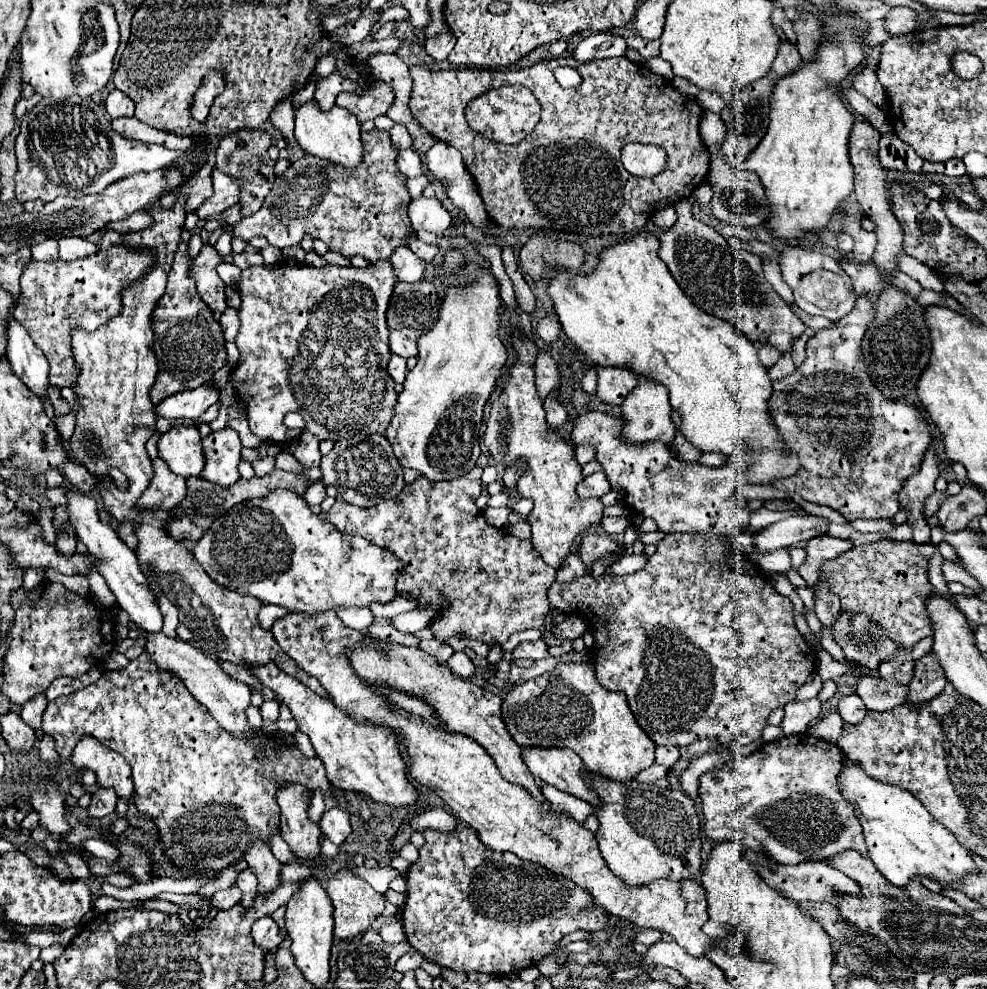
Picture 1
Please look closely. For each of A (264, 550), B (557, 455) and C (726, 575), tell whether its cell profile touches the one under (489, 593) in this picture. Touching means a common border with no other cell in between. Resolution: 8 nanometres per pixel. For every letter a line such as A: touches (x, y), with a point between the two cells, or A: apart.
A: touches (370, 542)
B: touches (540, 557)
C: touches (548, 597)

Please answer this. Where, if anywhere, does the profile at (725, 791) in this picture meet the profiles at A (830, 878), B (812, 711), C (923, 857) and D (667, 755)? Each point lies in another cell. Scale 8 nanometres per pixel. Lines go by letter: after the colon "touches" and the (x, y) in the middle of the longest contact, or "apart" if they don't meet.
A: touches (797, 862)
B: touches (795, 734)
C: touches (852, 806)
D: apart

